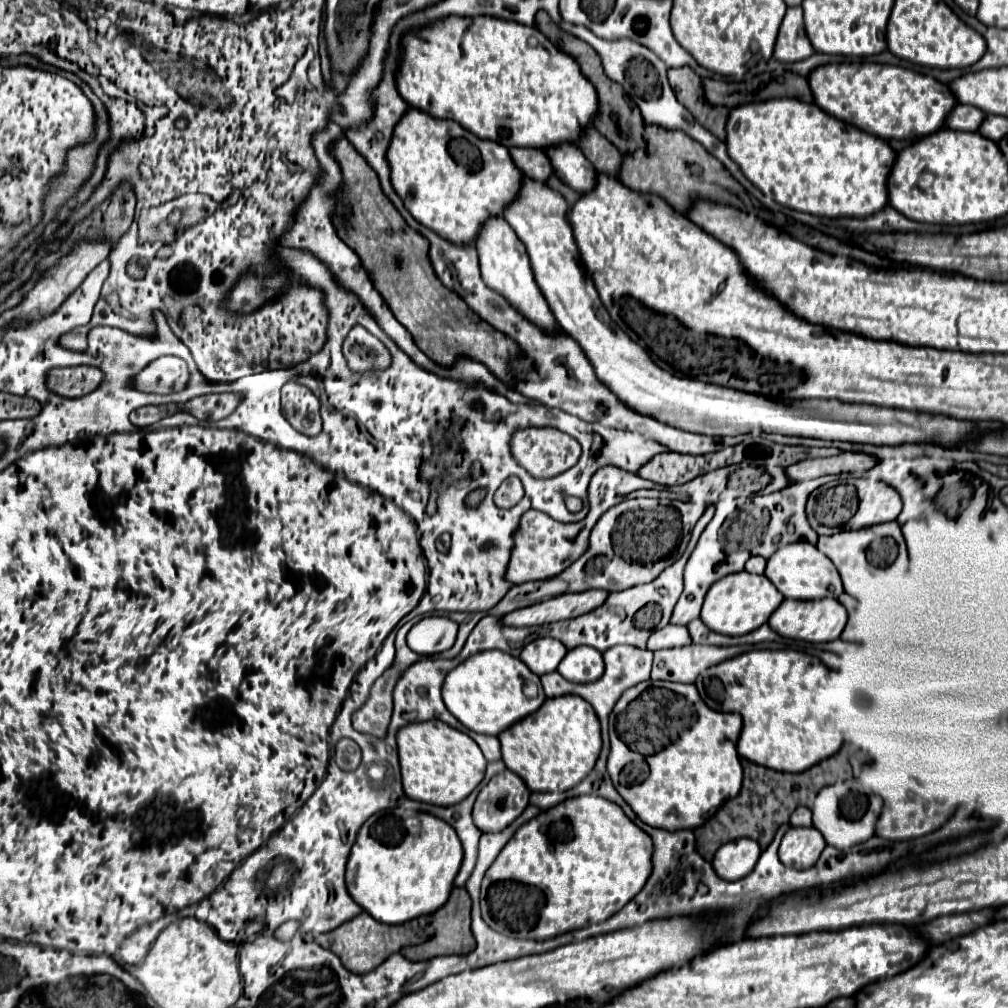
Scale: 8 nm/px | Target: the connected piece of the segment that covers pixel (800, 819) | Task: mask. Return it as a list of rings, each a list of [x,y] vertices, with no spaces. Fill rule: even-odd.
[[[798,807],[790,817],[792,827],[812,827],[812,811],[808,807]]]

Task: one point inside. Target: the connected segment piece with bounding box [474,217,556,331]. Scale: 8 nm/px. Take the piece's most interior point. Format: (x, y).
(505, 266)

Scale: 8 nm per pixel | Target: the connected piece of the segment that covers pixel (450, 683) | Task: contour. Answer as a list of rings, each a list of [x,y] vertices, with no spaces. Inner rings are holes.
[[[492,649],[470,655],[464,663],[452,669],[446,675],[442,685],[442,699],[448,711],[468,729],[484,735],[498,735],[510,725],[518,723],[526,715],[538,711],[544,703],[546,695],[538,683],[538,693],[534,697],[524,695],[524,679],[522,677],[536,677],[518,657],[512,657],[504,651]]]

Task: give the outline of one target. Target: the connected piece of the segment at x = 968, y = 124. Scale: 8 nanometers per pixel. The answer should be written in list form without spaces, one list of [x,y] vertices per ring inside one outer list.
[[[960,105],[960,107],[952,109],[952,115],[948,115],[948,129],[976,131],[982,121],[984,121],[982,111],[978,111],[972,105]]]

